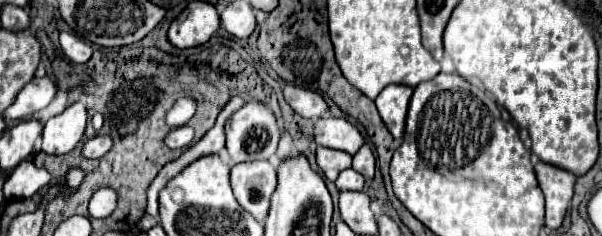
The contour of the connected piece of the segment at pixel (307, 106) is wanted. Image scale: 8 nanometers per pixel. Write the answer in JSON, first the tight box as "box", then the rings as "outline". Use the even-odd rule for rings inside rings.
{"box":[282,86,328,120],"outline":[[[284,86],[282,94],[284,94],[284,100],[290,104],[290,108],[302,118],[314,120],[314,118],[320,118],[328,110],[328,104],[318,92],[304,90],[298,86]]]}

